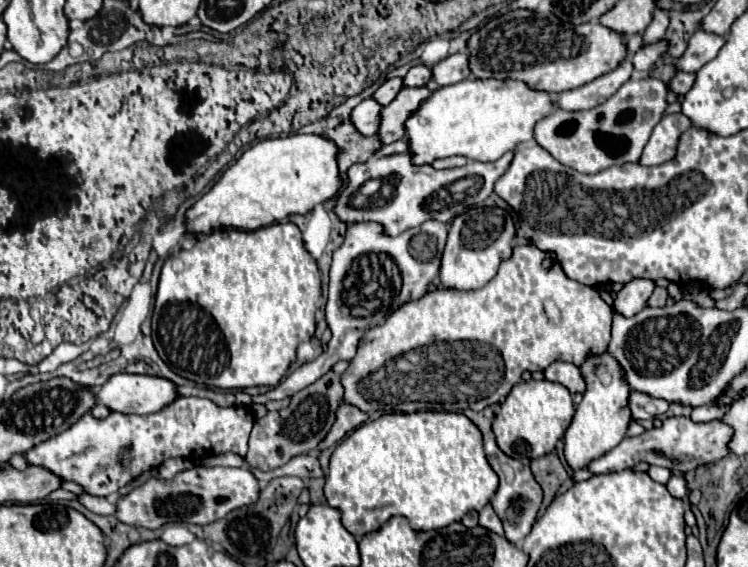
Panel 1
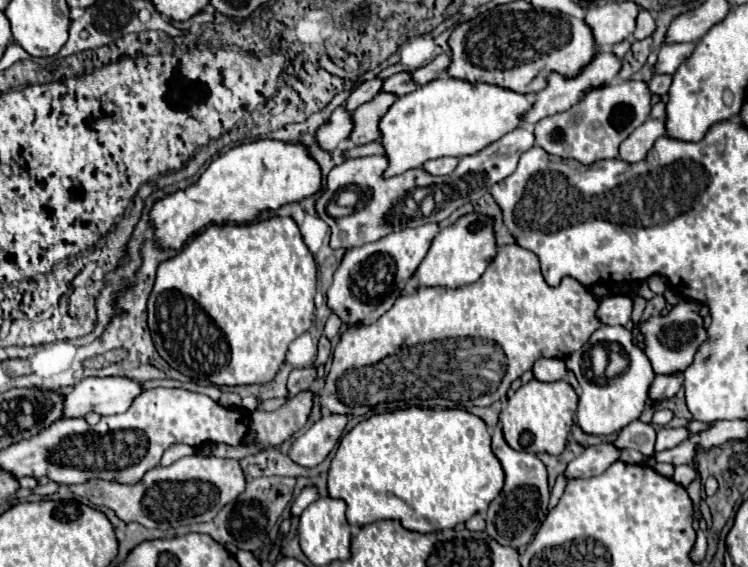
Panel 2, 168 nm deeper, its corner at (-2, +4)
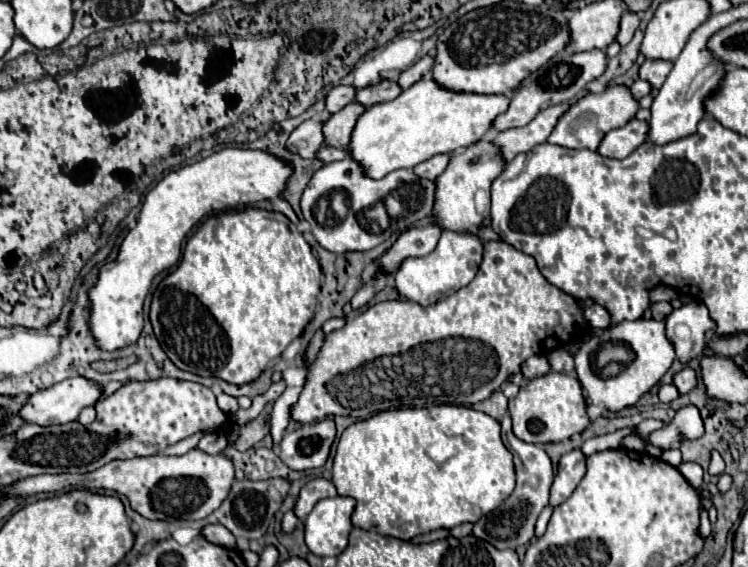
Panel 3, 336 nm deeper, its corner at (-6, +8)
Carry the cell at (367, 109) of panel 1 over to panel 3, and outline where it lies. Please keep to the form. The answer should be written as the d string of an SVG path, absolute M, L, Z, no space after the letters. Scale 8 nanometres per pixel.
M304 120L286 140L286 148L302 158L314 158L324 142L322 122Z

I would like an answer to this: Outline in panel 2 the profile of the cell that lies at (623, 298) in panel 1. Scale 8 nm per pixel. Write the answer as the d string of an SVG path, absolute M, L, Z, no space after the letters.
M608 296L600 302L600 308L598 308L598 318L608 324L608 326L624 326L630 316L632 316L632 308L634 308L634 298L630 296Z

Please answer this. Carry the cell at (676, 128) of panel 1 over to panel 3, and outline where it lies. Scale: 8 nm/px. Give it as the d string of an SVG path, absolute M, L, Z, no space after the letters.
M634 118L626 126L610 130L602 138L596 152L604 158L626 158L642 142L646 142L646 134L648 134L648 122L640 122Z

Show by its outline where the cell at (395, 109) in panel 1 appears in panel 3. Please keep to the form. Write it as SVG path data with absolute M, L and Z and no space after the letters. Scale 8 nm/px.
M352 102L344 106L340 112L332 114L324 122L324 146L334 146L334 148L346 148L350 142L350 134L354 130L356 118L364 112L364 106Z

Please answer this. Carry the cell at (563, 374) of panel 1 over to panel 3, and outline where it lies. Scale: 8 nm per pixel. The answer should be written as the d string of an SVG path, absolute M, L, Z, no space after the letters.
M532 356L528 358L522 366L520 366L520 372L524 378L538 378L538 376L544 376L546 372L550 372L550 364L544 356Z

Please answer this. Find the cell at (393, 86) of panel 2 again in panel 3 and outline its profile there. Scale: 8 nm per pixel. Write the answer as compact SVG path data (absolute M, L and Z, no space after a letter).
M382 80L380 84L372 84L372 86L366 86L366 88L358 90L356 96L354 96L354 102L362 104L364 108L370 108L374 104L382 104L382 102L394 100L400 92L402 90L400 90L400 86L396 82Z

